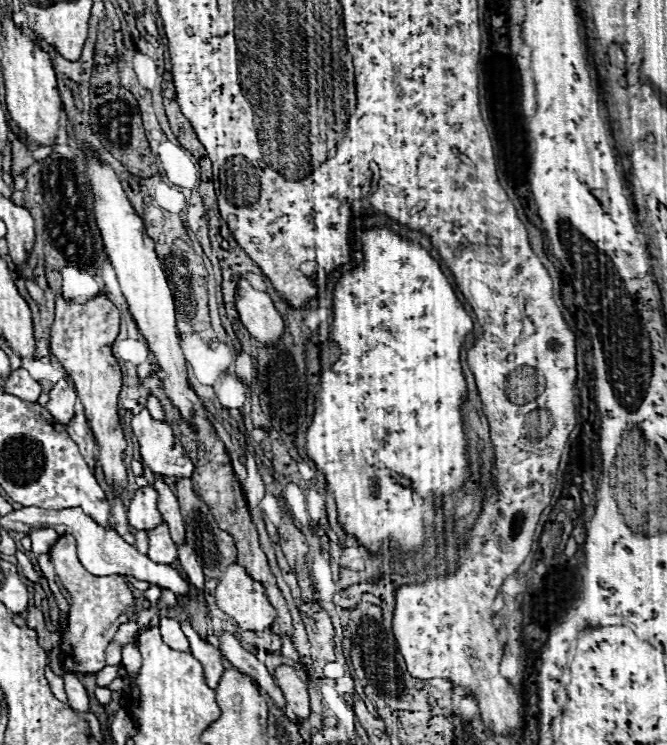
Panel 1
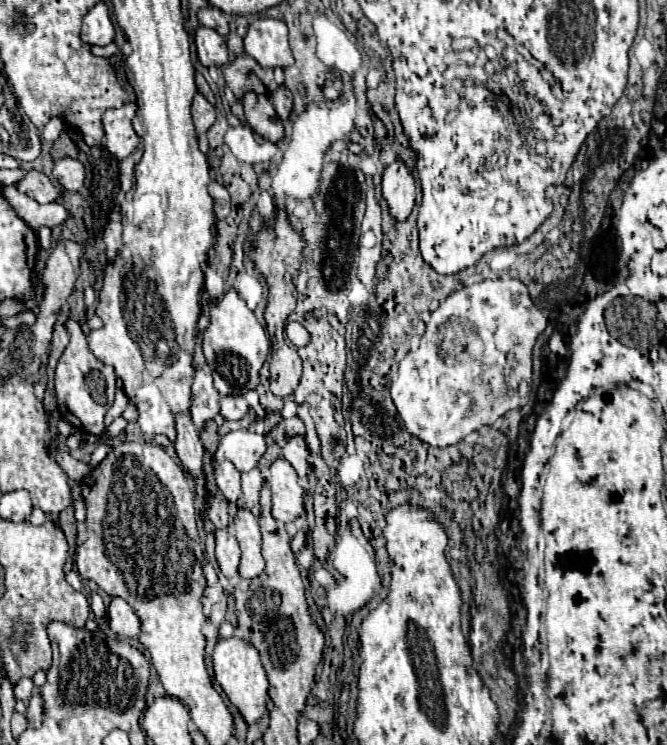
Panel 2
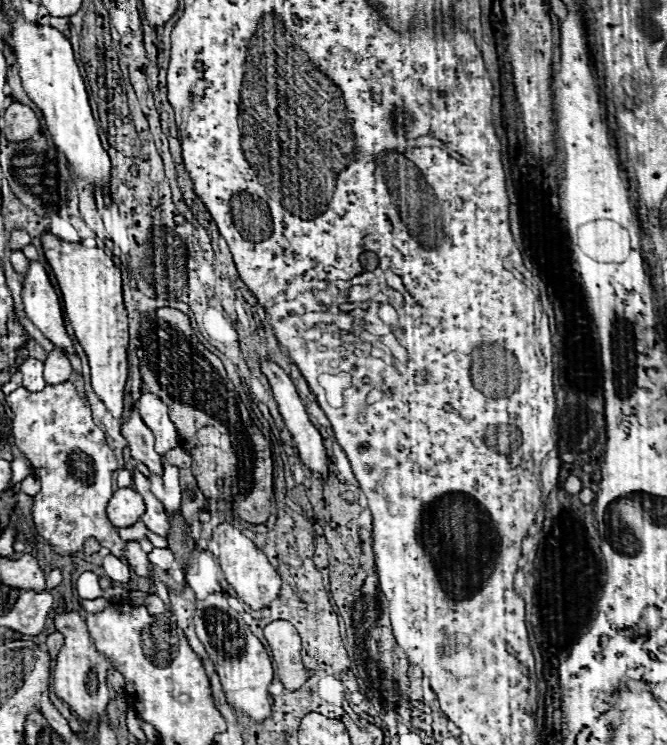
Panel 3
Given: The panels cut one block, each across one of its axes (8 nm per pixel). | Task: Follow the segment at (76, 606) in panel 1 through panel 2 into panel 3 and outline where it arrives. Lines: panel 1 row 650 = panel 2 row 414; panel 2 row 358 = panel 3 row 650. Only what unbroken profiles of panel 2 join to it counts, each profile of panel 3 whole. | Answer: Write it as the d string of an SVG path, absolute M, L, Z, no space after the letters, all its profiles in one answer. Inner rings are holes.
M80 612L56 614L54 620L56 620L56 630L64 634L64 646L60 648L60 654L56 658L56 668L52 672L54 694L60 700L68 702L70 710L84 720L88 720L90 716L100 716L106 708L106 702L110 700L106 680L108 680L108 670L114 668L114 664L108 660L108 656L96 650L86 620L80 616Z

